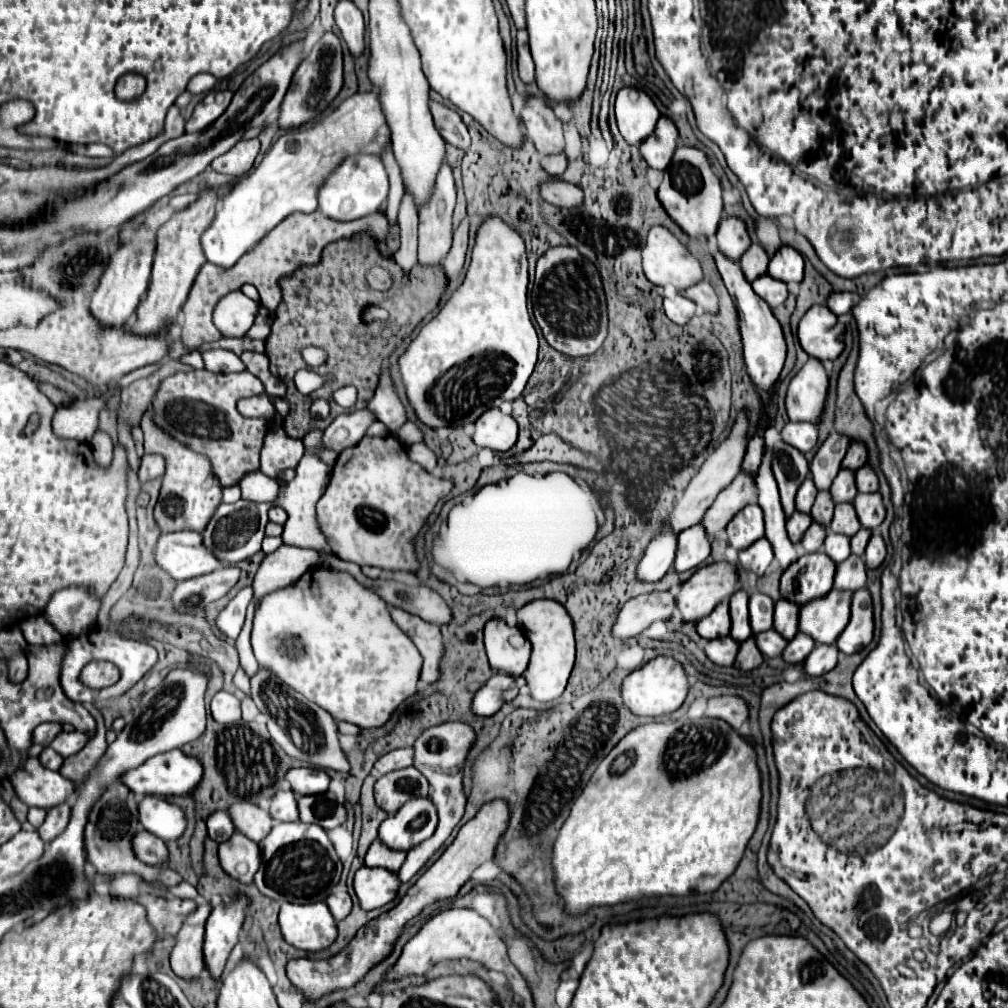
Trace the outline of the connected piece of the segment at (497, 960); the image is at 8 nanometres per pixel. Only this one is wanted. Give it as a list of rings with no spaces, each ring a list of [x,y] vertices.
[[[464,907],[446,909],[446,911],[440,911],[438,915],[434,915],[432,919],[428,919],[422,925],[422,929],[406,943],[406,947],[404,947],[398,963],[394,965],[392,971],[386,973],[386,977],[388,979],[396,979],[396,977],[406,977],[406,975],[424,975],[438,961],[444,961],[444,959],[462,959],[462,957],[478,961],[478,963],[486,965],[488,969],[502,971],[508,977],[514,995],[530,997],[530,989],[528,989],[524,977],[520,975],[520,971],[508,959],[506,943],[502,941],[502,937],[498,935],[498,931],[490,925],[490,921],[486,917],[478,915],[472,909],[464,909]]]

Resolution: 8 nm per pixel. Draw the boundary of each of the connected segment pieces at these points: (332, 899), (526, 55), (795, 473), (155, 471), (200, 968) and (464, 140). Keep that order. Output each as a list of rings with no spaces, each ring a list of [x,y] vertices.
[[[346,891],[342,893],[332,893],[328,899],[326,899],[328,907],[330,907],[330,913],[334,915],[336,921],[342,921],[344,917],[348,917],[348,913],[352,911],[352,899]]]
[[[522,29],[518,31],[516,45],[518,45],[518,71],[520,71],[520,79],[524,83],[534,83],[534,61],[532,61],[530,49],[528,49],[528,33],[522,33]]]
[[[778,441],[772,445],[774,449],[774,477],[778,481],[778,489],[780,489],[780,497],[782,497],[782,509],[786,513],[786,519],[790,517],[790,513],[796,511],[794,507],[794,497],[796,491],[800,489],[802,481],[808,477],[808,461],[804,459],[804,455],[786,445],[784,441]]]
[[[144,455],[140,465],[140,479],[156,479],[164,475],[164,457]]]
[[[198,905],[190,917],[186,917],[180,933],[176,935],[176,947],[170,953],[172,971],[184,981],[196,981],[204,973],[204,923],[210,915],[210,905]]]
[[[430,101],[430,111],[432,111],[434,123],[436,123],[436,127],[442,133],[446,143],[450,143],[458,149],[470,147],[468,129],[456,111],[452,111],[452,109],[444,107],[442,103],[436,103],[436,101]]]

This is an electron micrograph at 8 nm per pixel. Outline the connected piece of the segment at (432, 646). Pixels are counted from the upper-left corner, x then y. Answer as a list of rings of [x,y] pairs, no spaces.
[[[390,609],[392,619],[396,621],[396,625],[414,641],[414,645],[418,647],[418,651],[424,657],[424,667],[422,667],[422,675],[420,679],[424,683],[436,683],[440,681],[442,673],[440,673],[440,663],[444,659],[446,653],[446,645],[440,633],[440,627],[428,621],[422,621],[416,615],[410,615],[402,609]]]

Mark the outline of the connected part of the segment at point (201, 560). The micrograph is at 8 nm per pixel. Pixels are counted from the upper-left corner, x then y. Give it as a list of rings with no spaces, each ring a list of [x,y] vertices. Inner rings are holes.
[[[176,531],[166,533],[158,539],[156,561],[176,581],[200,577],[212,573],[222,563],[202,543],[198,531]]]

